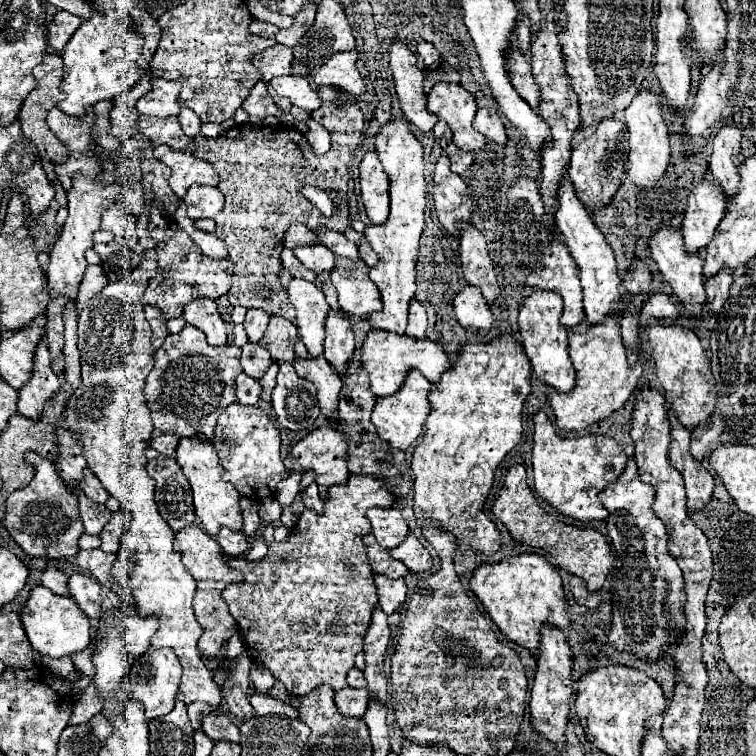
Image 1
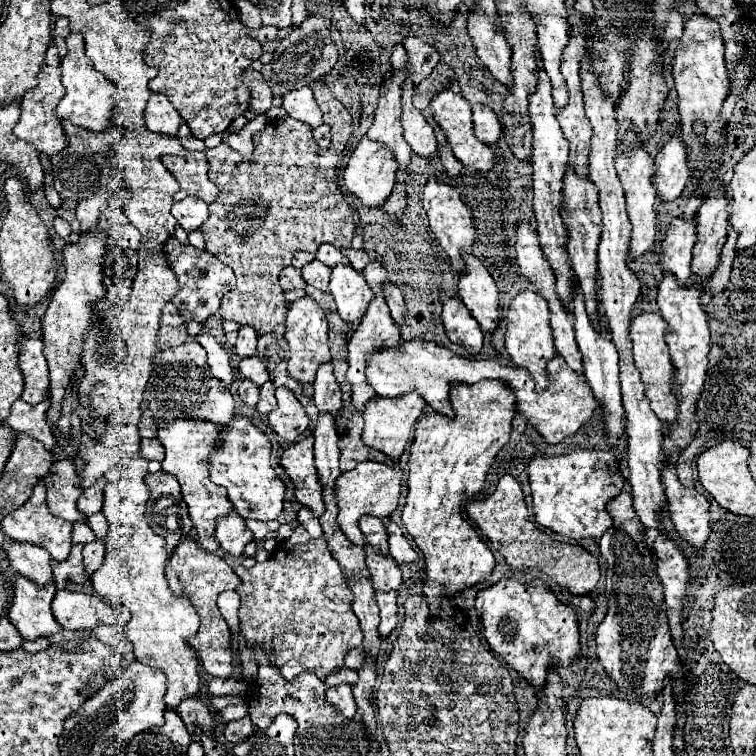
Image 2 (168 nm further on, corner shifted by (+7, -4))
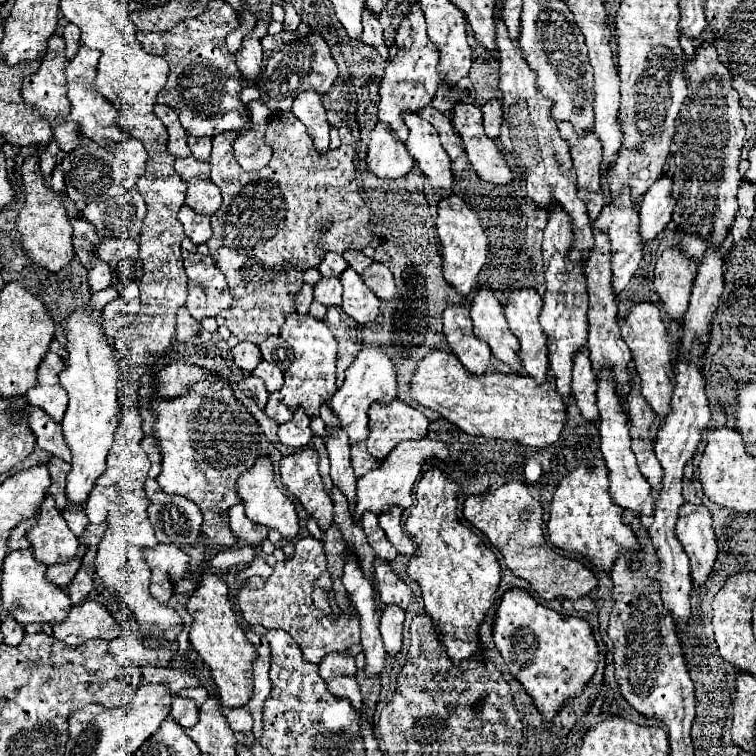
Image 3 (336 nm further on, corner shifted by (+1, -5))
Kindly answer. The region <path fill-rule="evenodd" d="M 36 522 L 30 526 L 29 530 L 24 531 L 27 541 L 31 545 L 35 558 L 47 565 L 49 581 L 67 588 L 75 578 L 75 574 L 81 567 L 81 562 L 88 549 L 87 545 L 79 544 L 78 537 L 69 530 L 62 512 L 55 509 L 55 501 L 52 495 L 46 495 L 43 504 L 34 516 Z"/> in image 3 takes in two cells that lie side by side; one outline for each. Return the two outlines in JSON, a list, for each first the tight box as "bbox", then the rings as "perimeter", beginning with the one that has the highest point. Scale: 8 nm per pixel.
[{"bbox":[24,495,78,566],"perimeter":[[[46,495],[34,516],[36,522],[24,531],[35,558],[47,566],[64,564],[77,554],[78,537],[69,530],[62,512],[55,509],[52,495]]]},{"bbox":[47,543,87,588],"perimeter":[[[81,543],[79,544],[77,554],[75,554],[73,559],[64,564],[48,566],[47,571],[49,581],[52,581],[55,585],[59,585],[59,587],[67,588],[75,578],[77,571],[79,571],[82,559],[85,556],[87,549],[87,545]]]}]

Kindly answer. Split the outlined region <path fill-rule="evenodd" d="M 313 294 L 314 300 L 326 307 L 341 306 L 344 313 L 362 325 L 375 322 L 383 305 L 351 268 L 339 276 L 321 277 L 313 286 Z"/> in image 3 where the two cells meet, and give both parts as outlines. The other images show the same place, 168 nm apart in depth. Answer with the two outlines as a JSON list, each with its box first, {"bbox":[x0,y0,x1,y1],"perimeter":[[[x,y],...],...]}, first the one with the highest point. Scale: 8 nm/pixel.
[{"bbox":[339,268,383,325],"perimeter":[[[347,268],[339,280],[342,283],[341,309],[362,325],[376,321],[383,302],[365,285],[354,269]]]},{"bbox":[313,276,342,307],"perimeter":[[[339,276],[321,277],[313,286],[314,300],[326,307],[342,304],[342,283]]]}]

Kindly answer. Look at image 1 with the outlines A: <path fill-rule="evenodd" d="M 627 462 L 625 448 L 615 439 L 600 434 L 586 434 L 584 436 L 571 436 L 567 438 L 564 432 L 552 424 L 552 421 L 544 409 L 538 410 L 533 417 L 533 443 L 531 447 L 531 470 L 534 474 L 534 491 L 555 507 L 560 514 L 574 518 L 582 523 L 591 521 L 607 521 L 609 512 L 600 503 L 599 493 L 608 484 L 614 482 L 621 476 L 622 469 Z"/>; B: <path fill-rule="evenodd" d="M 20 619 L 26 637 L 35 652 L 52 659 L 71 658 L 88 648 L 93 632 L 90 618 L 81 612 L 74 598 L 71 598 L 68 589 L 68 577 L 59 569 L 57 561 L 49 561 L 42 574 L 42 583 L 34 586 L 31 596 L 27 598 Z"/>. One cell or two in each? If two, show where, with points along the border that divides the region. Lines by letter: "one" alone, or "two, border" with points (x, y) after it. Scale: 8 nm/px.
A: one
B: two, border (41, 585), (48, 587), (55, 593), (69, 596)

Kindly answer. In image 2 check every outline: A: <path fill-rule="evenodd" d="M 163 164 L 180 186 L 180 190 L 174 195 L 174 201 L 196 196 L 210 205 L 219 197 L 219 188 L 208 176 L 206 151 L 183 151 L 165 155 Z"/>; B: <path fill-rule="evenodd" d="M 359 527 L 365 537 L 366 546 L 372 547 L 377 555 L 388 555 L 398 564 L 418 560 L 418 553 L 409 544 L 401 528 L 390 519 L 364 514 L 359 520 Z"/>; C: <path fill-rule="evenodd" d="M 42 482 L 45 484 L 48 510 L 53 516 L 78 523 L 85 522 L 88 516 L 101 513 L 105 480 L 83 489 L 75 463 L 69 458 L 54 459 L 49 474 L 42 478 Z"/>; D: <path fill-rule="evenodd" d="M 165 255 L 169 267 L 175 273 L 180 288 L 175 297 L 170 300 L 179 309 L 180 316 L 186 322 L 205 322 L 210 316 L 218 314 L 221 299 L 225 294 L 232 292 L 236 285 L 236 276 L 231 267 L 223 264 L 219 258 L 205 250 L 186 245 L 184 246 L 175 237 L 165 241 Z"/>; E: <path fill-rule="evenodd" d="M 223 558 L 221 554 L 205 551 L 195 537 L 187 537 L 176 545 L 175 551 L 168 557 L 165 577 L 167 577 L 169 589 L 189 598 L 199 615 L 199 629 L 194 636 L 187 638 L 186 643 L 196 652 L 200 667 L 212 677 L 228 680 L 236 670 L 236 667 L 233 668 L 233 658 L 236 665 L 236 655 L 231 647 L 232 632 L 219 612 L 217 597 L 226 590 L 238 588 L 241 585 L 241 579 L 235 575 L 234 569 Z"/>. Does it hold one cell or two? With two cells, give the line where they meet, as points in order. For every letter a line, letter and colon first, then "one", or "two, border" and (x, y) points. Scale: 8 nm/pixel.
A: one
B: two, border (385, 520), (384, 528), (387, 534), (388, 554)
C: two, border (84, 489), (78, 497), (76, 507), (86, 517)
D: one
E: one

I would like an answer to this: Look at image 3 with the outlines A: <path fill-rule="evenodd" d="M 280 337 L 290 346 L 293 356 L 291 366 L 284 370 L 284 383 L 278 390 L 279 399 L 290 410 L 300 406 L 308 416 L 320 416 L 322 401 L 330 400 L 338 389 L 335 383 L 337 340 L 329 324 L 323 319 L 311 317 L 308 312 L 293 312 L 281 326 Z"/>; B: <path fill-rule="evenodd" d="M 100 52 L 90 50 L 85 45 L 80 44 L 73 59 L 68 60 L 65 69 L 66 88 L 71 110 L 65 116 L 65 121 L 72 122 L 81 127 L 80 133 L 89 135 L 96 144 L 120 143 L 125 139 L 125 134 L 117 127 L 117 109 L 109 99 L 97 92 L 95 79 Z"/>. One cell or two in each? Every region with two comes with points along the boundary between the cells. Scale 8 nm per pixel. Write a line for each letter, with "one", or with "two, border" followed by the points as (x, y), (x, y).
A: one
B: one

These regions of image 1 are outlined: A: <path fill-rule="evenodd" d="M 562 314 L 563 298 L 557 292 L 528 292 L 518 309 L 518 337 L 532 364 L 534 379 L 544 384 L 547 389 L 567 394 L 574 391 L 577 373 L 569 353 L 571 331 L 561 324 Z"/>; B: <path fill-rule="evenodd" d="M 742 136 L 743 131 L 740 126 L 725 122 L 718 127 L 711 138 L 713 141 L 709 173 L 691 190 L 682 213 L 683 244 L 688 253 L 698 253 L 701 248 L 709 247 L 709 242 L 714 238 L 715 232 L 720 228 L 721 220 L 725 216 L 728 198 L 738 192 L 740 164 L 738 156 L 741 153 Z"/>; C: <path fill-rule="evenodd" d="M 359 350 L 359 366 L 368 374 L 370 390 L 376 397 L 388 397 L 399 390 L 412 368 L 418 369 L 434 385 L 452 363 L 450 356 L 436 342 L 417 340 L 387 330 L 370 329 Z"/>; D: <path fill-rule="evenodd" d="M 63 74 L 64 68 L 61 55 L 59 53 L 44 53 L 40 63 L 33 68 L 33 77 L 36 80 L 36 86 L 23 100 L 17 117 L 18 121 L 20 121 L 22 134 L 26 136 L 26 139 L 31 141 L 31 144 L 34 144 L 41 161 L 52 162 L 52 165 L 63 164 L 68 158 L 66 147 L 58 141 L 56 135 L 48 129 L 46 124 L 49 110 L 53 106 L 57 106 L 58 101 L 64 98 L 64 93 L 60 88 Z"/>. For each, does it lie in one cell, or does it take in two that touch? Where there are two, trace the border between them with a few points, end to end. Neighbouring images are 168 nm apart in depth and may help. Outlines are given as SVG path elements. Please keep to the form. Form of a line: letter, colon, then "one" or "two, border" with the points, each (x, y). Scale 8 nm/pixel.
A: one
B: two, border (710, 172), (711, 176), (728, 197)
C: one
D: one

